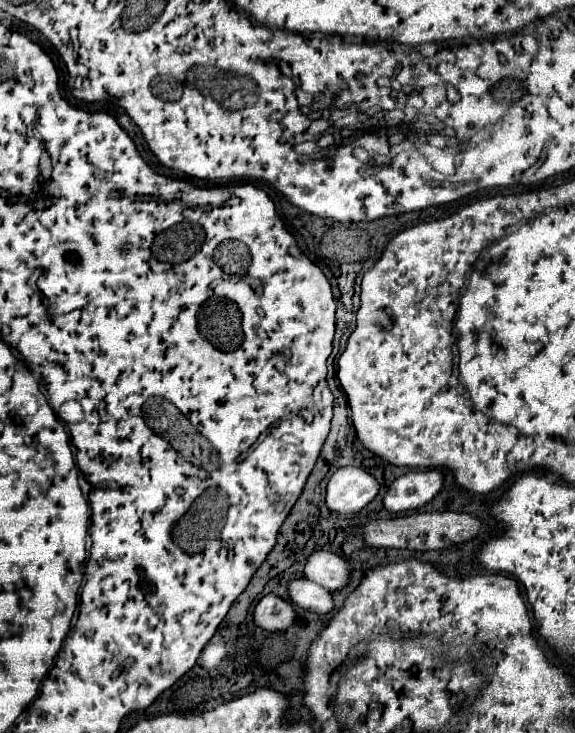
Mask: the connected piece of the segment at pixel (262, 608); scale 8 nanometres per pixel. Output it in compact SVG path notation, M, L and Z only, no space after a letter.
M266 594L256 610L254 610L254 622L268 630L268 632L276 632L276 630L286 630L290 628L294 622L298 620L296 610L290 602L274 596L274 594Z

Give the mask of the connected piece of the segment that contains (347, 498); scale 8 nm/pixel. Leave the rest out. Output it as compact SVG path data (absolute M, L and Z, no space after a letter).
M338 468L326 490L326 504L340 514L358 514L378 496L378 480L362 468Z

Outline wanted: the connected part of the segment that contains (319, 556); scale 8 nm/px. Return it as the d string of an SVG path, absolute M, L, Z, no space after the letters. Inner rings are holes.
M314 552L304 568L304 574L308 580L320 584L322 588L330 590L330 592L338 592L342 590L350 576L352 576L352 568L348 566L348 562L336 554L330 552Z

